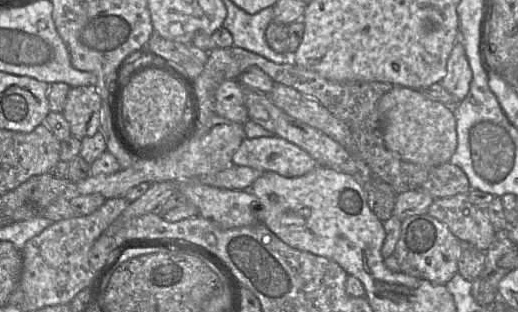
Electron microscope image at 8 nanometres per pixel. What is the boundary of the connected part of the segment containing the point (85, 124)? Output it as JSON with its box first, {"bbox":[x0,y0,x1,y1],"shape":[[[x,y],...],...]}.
{"bbox":[62,85,102,139],"shape":[[[94,85],[71,87],[62,115],[70,126],[71,135],[82,139],[100,130],[102,94]]]}

